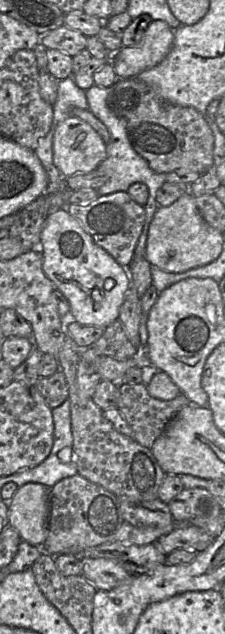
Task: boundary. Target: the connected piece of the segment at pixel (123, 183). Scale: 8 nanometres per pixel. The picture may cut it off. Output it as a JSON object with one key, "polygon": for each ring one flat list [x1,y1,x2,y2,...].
{"polygon":[[93,85,85,90,85,95,88,103,88,109,98,118,108,129,110,133,110,141,106,144,106,157,97,167,108,176,108,180,97,189,100,196,114,192,127,192,130,185,136,182,144,183,148,187,149,196,145,208,145,221,143,228,149,230,150,223,158,208,156,195,159,188,166,181,167,173,156,173,150,167,148,162,141,157,132,147,126,131,126,122,118,116,108,105,108,95,111,87,100,87]]}

